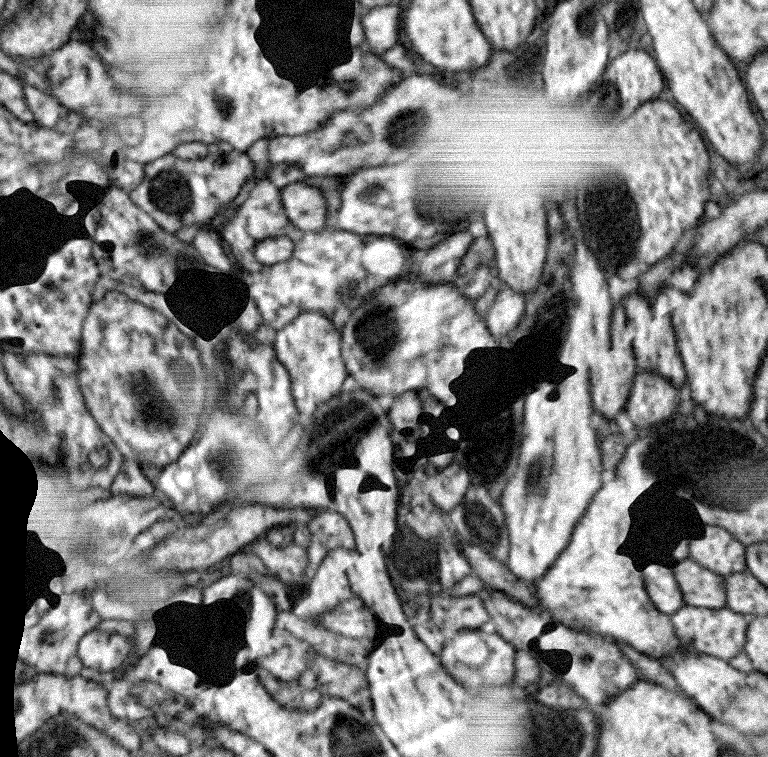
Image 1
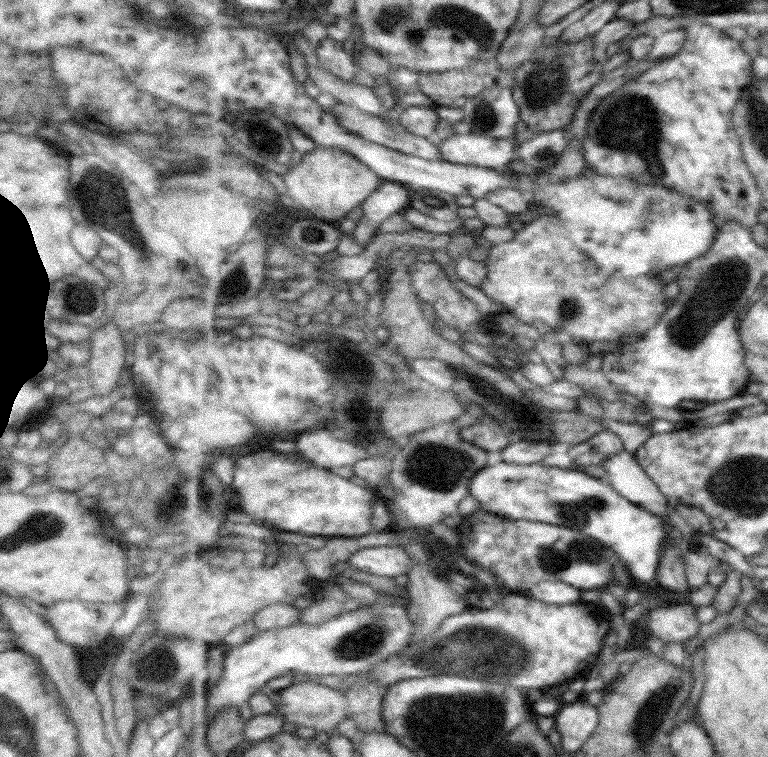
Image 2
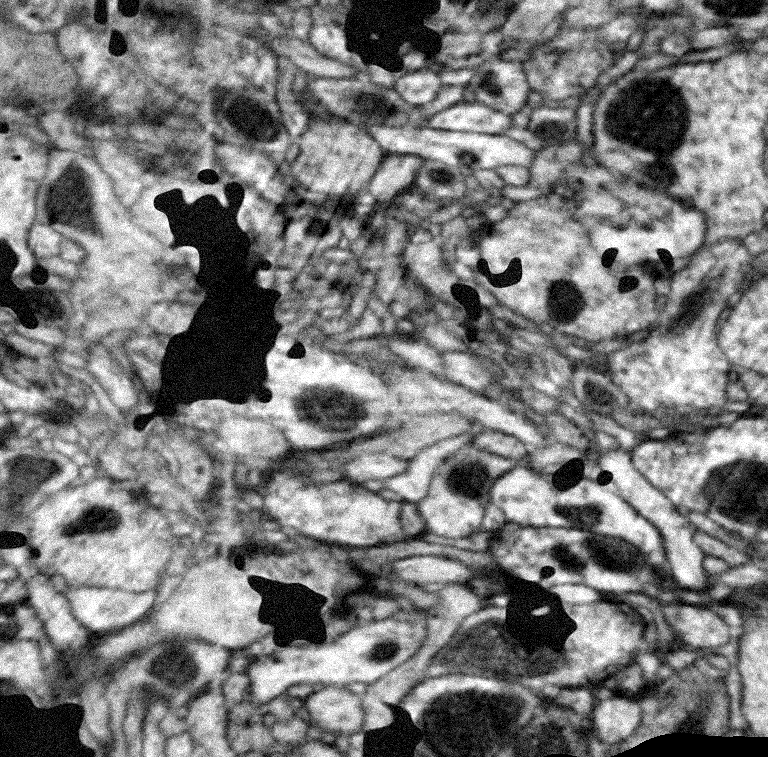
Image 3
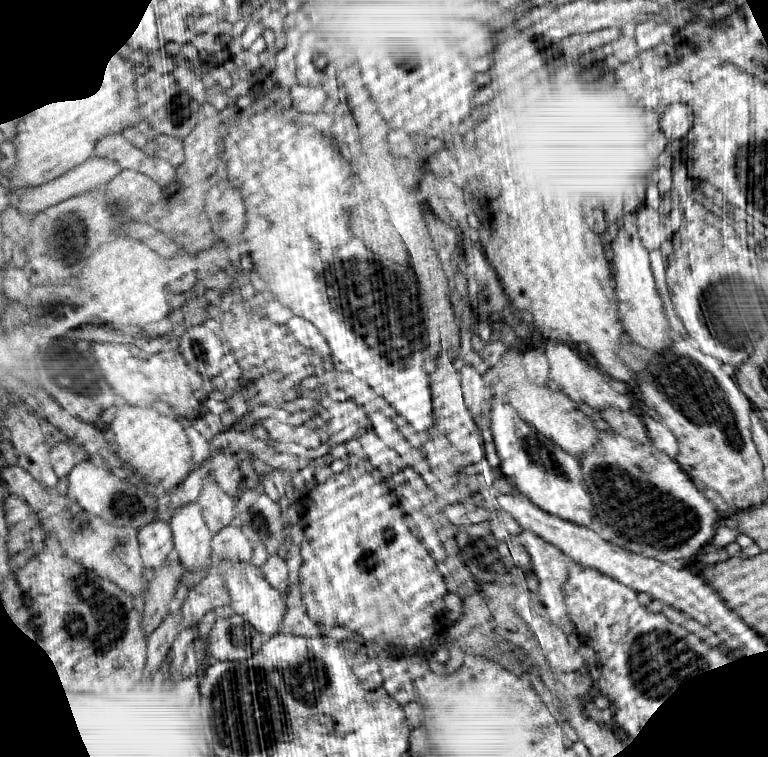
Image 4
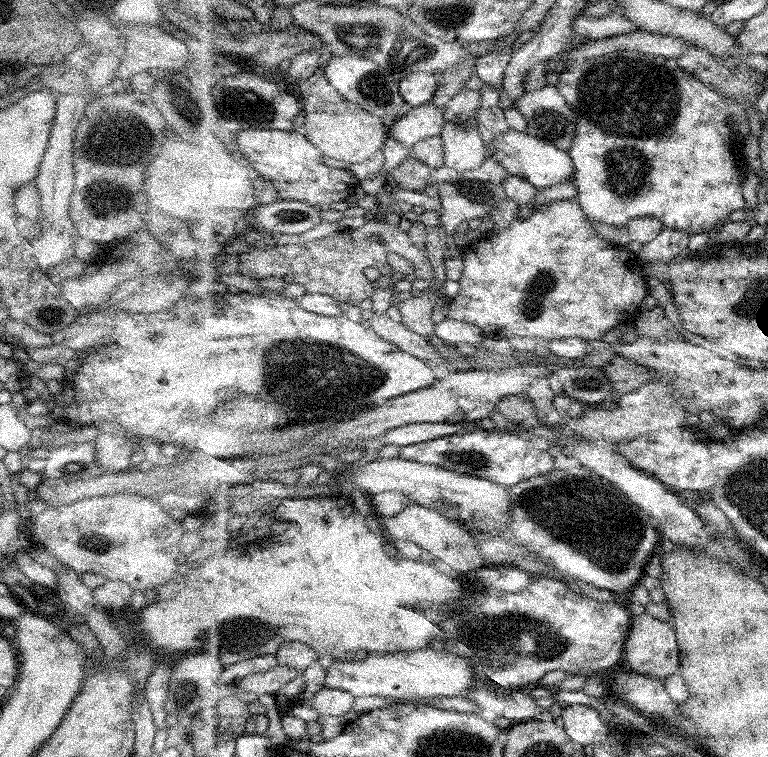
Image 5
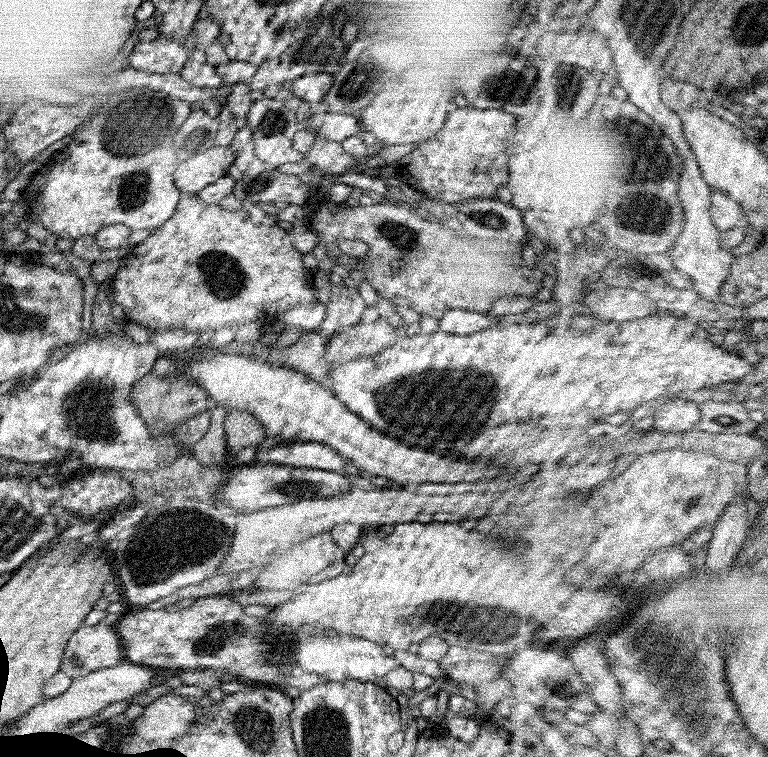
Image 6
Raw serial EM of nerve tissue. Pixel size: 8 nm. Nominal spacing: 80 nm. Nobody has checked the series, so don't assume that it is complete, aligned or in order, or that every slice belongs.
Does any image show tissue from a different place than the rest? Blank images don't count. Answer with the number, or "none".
1

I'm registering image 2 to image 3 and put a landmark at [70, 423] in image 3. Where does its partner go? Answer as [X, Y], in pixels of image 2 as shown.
[36, 428]

